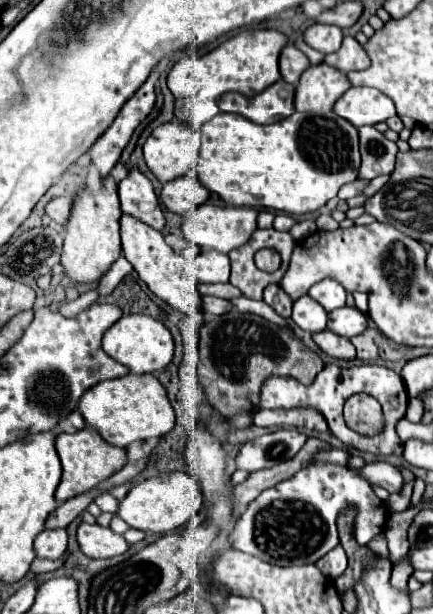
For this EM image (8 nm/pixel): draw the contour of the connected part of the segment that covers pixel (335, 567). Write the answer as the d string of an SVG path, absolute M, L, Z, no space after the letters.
M338 545L338 547L334 547L332 551L328 551L318 563L318 569L328 577L328 579L336 579L336 577L340 577L342 573L344 573L344 569L346 569L346 553L344 553L344 549L342 549L342 545Z

